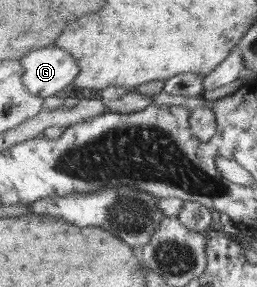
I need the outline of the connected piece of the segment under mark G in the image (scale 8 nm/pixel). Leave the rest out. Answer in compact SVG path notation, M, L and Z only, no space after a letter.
M45 47L23 59L23 82L31 93L41 97L71 93L73 81L81 73L77 58L65 49Z

